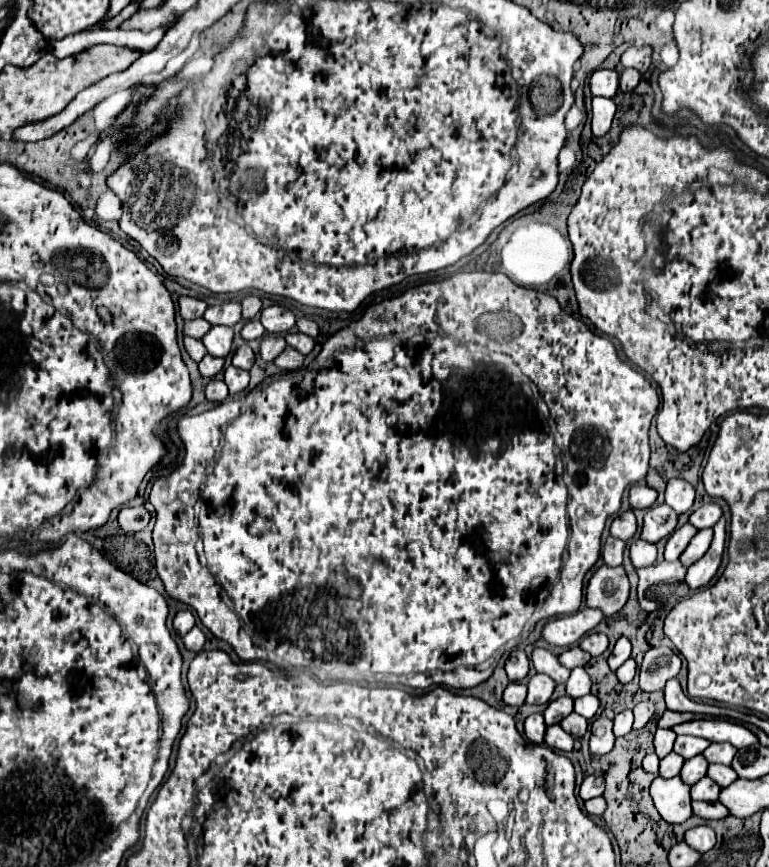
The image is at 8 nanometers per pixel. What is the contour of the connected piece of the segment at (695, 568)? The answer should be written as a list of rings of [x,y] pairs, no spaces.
[[[720,518],[714,524],[714,538],[708,552],[698,562],[694,562],[686,572],[686,584],[690,586],[690,590],[702,588],[714,578],[724,552],[724,540],[726,540],[726,520]]]

